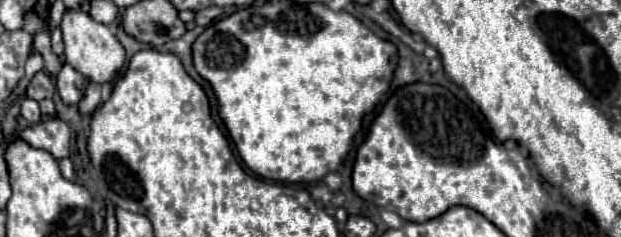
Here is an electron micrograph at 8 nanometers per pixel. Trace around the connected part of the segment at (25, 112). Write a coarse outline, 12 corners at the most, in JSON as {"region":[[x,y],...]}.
{"region":[[25,98],[21,116],[35,124],[41,120],[39,102]]}

